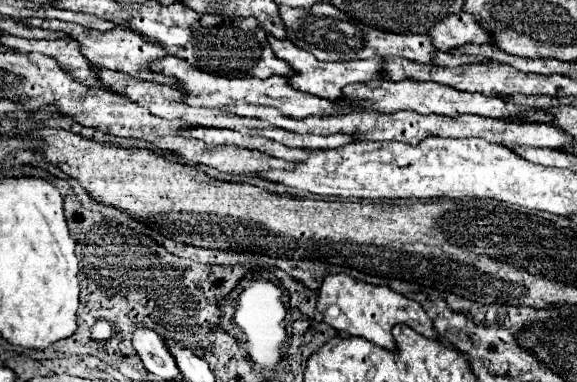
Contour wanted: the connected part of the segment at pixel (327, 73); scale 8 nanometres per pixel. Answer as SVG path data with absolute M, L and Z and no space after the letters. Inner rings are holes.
M268 36L268 42L270 42L274 54L278 58L286 60L292 66L292 70L296 72L296 76L290 78L292 86L302 92L320 96L320 98L338 100L338 98L342 98L342 88L348 84L358 84L358 82L368 84L374 80L388 80L384 74L384 60L376 58L376 56L370 60L352 60L352 62L322 62L322 60L314 58L310 52L294 46L290 40L278 40L274 36Z

